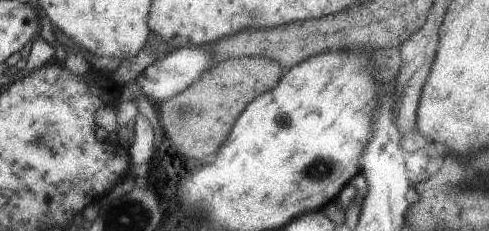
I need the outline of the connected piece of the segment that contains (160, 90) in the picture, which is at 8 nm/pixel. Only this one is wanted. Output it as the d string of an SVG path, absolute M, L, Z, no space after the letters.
M189 46L188 48L178 48L170 51L168 55L143 69L136 76L134 82L138 84L143 95L157 105L185 90L189 85L193 84L195 79L198 79L201 73L204 73L217 63L213 55L206 49L202 49L202 47Z

